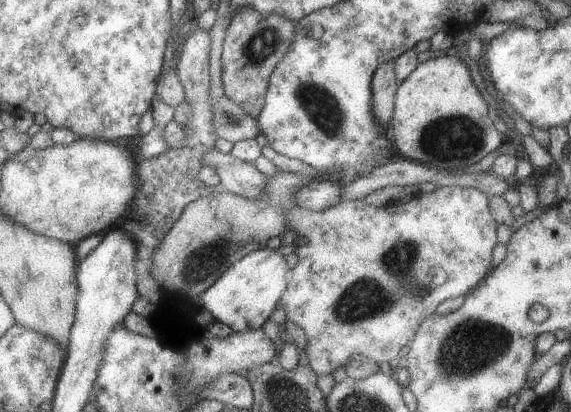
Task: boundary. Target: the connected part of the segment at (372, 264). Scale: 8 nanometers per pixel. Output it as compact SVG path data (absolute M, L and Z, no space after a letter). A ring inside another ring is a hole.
M460 186L440 187L430 193L423 193L421 196L412 198L405 204L393 206L375 207L366 203L364 199L350 200L346 198L334 206L326 207L318 212L297 205L284 214L284 222L286 222L286 230L296 232L294 253L298 256L298 262L291 270L290 282L288 282L287 290L283 292L280 303L284 308L287 320L298 324L304 330L307 344L303 352L309 357L308 367L317 376L326 376L326 374L332 376L337 368L346 367L353 356L364 356L378 364L390 362L399 357L400 350L416 336L420 324L428 316L436 313L436 309L442 302L448 298L467 295L488 276L492 270L490 265L492 264L492 250L498 243L496 228L499 226L492 216L489 196L477 188Z

